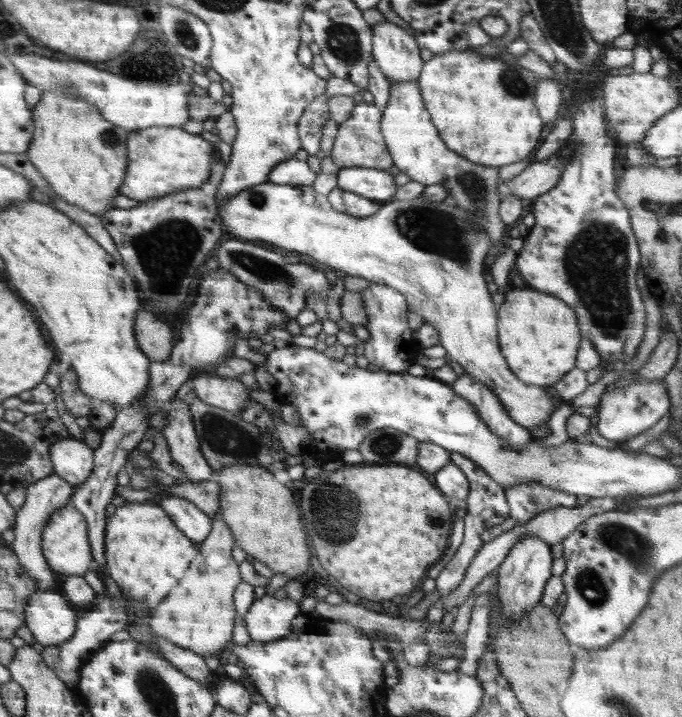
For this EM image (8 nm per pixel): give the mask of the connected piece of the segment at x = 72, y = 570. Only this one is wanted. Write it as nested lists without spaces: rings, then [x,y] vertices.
[[[74,505],[62,508],[56,512],[46,525],[43,537],[44,555],[48,558],[50,566],[55,571],[69,575],[84,575],[87,570],[93,568],[90,528],[87,526],[85,516]]]

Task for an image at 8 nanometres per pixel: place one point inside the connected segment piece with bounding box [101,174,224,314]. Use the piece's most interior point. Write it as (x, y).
(163, 241)

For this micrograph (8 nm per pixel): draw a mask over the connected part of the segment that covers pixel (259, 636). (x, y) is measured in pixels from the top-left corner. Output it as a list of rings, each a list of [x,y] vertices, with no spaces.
[[[266,594],[254,599],[244,620],[251,640],[270,642],[286,636],[290,632],[290,622],[298,614],[300,610],[296,602]]]

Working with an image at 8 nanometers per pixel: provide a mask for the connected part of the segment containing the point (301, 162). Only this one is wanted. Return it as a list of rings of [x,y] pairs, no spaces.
[[[300,149],[292,157],[276,163],[272,172],[268,173],[268,181],[285,185],[312,186],[318,174],[308,166],[307,156],[308,153]]]

